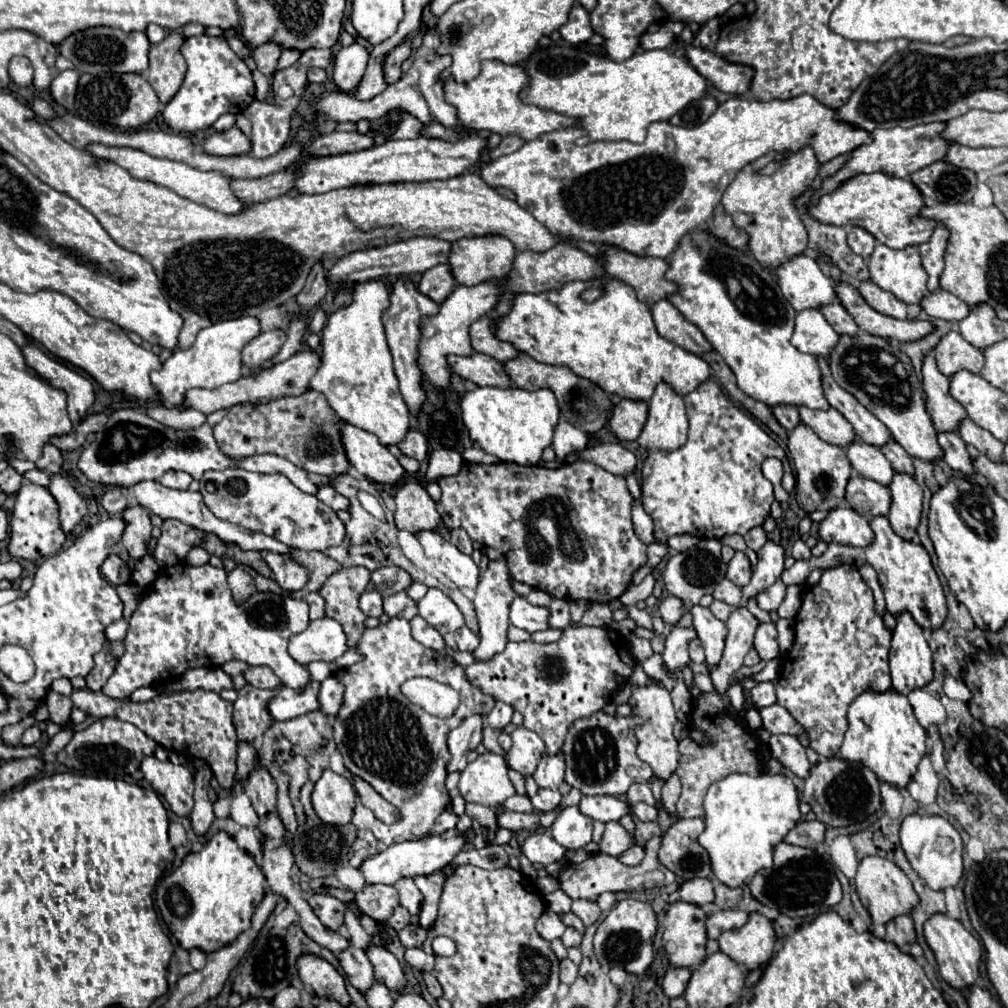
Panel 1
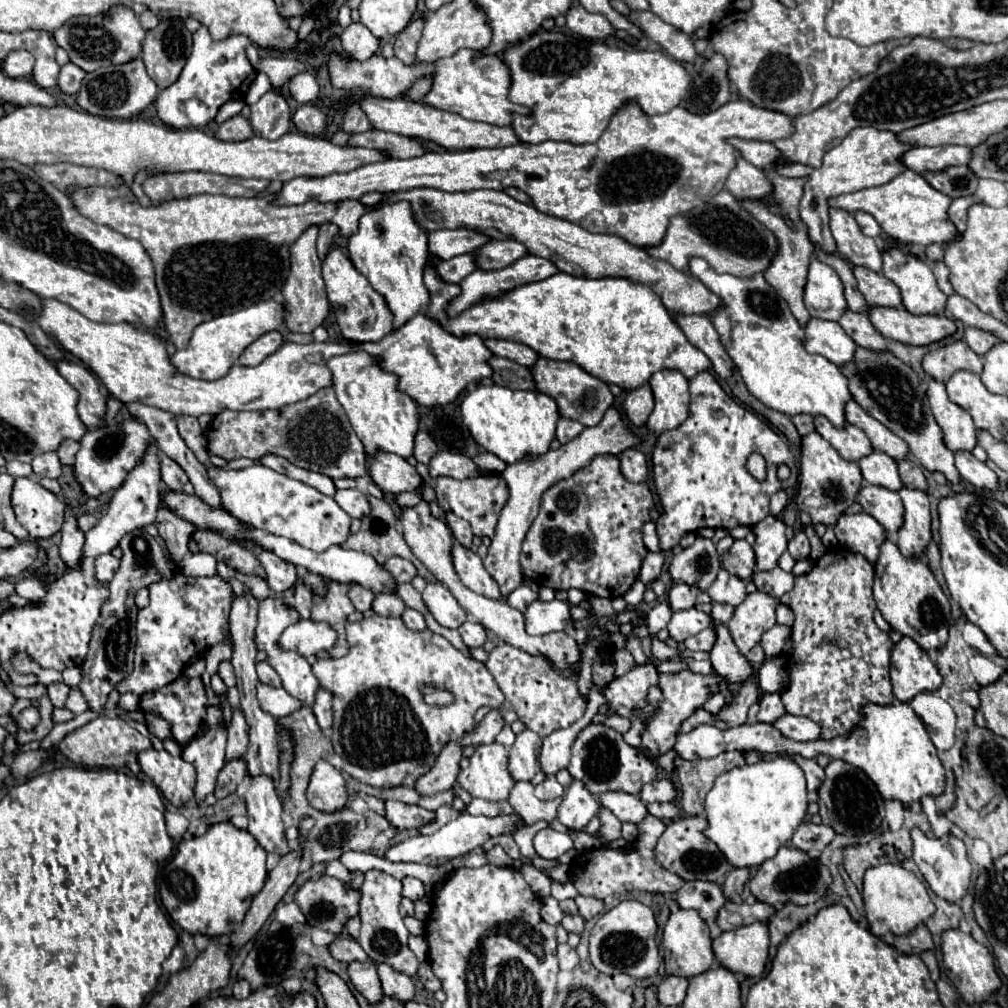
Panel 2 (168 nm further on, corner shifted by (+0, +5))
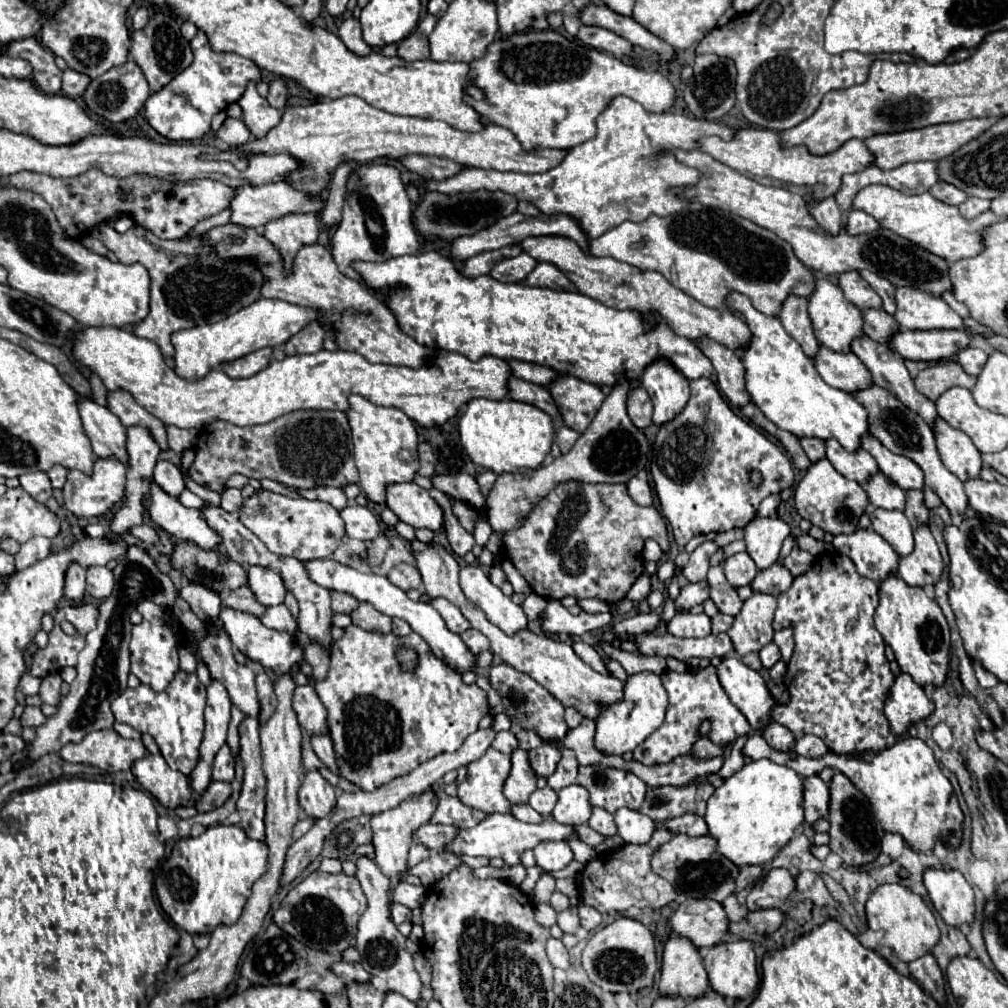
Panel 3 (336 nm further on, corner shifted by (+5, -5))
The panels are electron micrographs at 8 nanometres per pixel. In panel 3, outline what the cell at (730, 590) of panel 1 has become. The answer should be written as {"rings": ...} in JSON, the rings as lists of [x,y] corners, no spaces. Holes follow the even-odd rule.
{"rings":[[[722,565],[710,567],[708,585],[710,585],[710,599],[714,601],[718,611],[726,613],[726,615],[738,615],[738,611],[742,609],[742,601],[740,601],[736,589],[726,581]]]}

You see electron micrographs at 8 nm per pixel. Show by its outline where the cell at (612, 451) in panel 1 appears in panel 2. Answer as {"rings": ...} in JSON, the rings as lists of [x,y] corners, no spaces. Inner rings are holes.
{"rings":[[[637,449],[625,451],[623,455],[619,455],[619,461],[621,461],[621,471],[627,481],[631,483],[647,481],[647,459],[641,451]]]}

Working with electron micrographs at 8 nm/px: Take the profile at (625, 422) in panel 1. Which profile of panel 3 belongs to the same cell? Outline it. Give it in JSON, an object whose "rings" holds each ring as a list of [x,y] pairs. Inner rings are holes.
{"rings":[[[634,387],[628,397],[628,417],[638,429],[646,429],[652,423],[652,401],[642,387]]]}

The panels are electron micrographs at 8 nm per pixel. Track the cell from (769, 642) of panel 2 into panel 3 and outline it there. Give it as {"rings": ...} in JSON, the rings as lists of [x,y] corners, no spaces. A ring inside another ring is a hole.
{"rings":[[[768,643],[768,645],[760,651],[760,659],[762,659],[762,665],[764,665],[766,669],[770,669],[776,661],[780,661],[780,649],[778,649],[778,645]]]}

